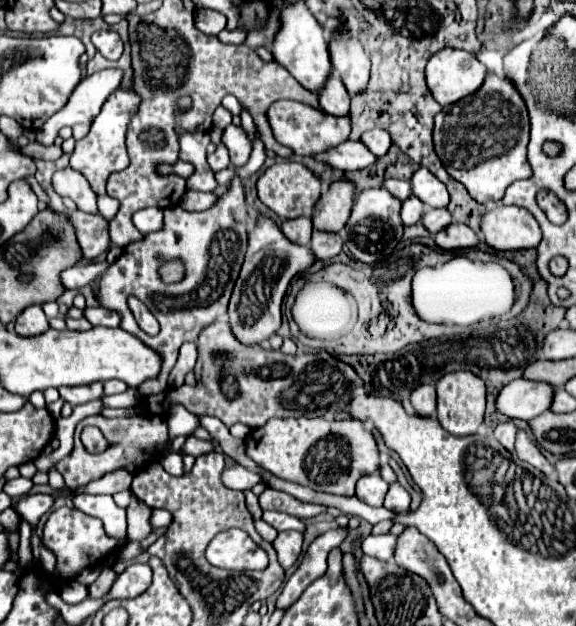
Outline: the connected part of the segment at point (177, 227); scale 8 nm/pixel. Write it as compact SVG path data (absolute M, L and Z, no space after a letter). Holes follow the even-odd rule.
M234 177L226 193L222 193L208 211L188 212L179 205L164 209L164 227L124 247L124 253L118 257L118 261L114 261L114 265L110 265L108 271L102 275L100 305L116 311L120 315L120 327L138 337L144 345L148 345L162 357L160 375L156 379L146 380L139 386L138 392L142 397L165 391L170 371L176 364L180 345L186 341L196 341L204 325L226 313L232 287L238 279L248 249L246 223L246 191L242 187L240 177ZM172 257L180 257L184 261L186 277L176 285L164 285L158 277L158 267L164 263L164 259ZM128 295L136 295L152 311L152 315L160 323L158 335L148 337L134 323L134 317L126 305Z

